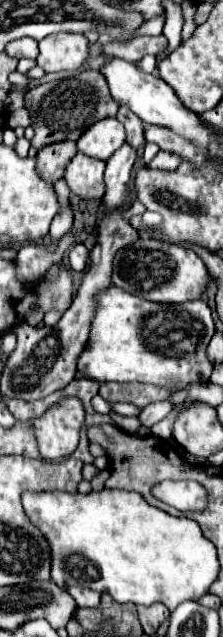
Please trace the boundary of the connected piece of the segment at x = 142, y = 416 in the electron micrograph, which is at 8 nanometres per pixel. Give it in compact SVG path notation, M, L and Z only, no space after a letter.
M157 401L157 403L149 403L147 407L141 409L139 413L139 421L143 427L151 427L155 423L159 423L169 411L173 409L173 405L169 401Z

